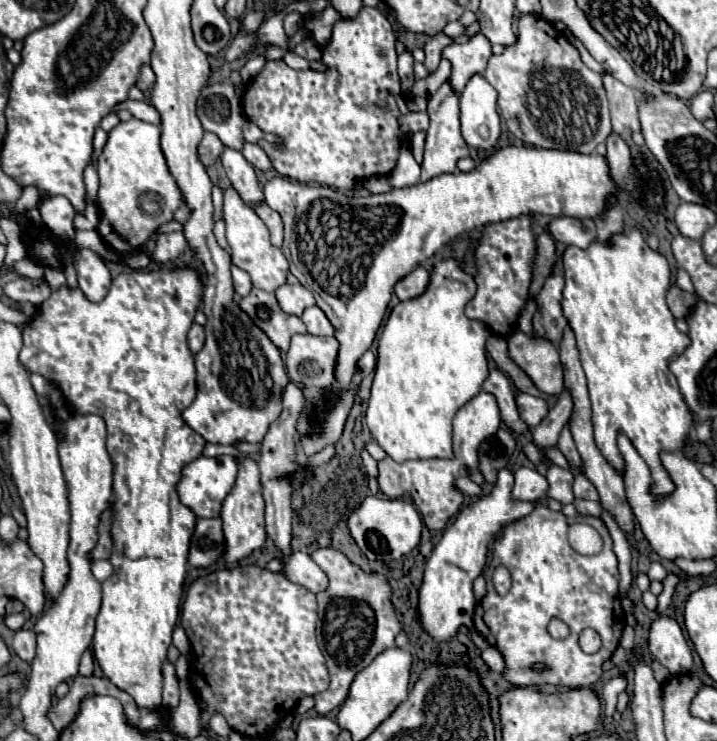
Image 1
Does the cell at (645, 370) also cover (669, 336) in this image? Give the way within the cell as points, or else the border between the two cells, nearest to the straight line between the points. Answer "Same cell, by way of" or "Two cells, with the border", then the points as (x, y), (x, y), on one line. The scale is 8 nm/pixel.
Same cell, by way of (659, 337)

